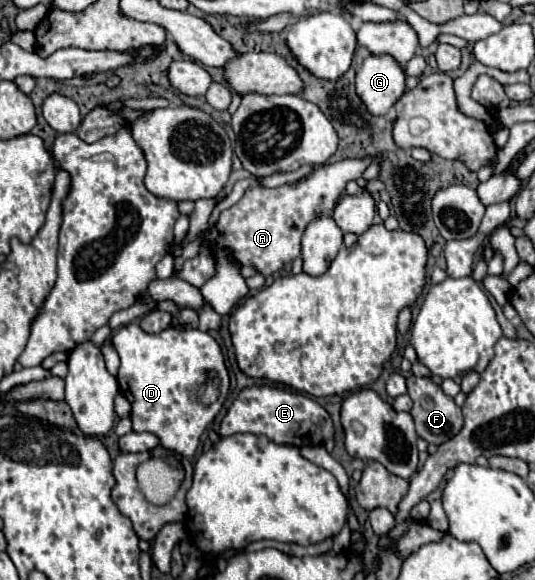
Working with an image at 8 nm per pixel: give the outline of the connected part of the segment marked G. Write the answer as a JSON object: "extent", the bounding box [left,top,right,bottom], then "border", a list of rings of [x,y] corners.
{"extent":[356,54,404,116],"border":[[[370,54],[356,72],[356,92],[370,114],[384,116],[404,94],[404,70],[390,56]]]}

